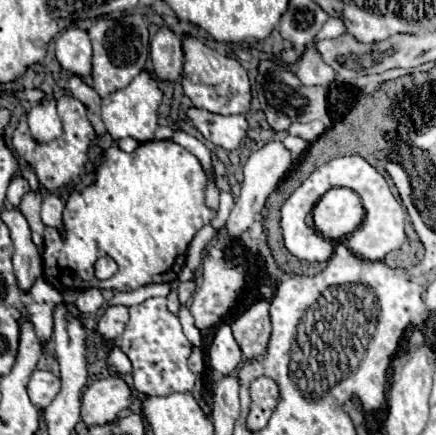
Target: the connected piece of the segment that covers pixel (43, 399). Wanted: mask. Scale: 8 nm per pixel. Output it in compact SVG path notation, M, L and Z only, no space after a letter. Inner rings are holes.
M35 370L29 380L29 398L37 408L45 410L53 402L53 398L59 394L59 388L61 388L59 378L53 372Z

